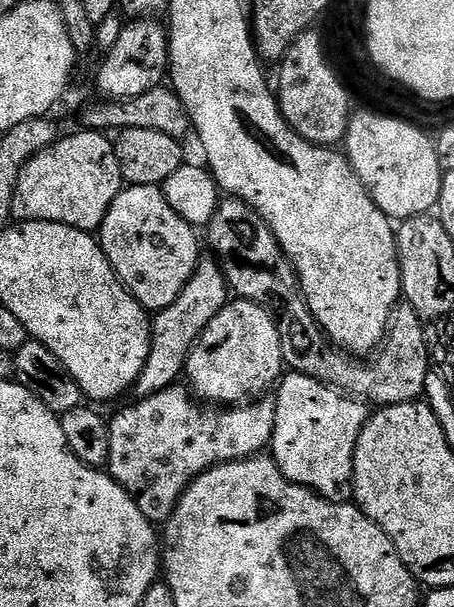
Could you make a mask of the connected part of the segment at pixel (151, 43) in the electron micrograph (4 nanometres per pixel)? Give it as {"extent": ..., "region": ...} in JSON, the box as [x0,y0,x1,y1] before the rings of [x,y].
{"extent":[99,21,169,99],"region":[[[143,21],[135,23],[133,27],[123,27],[119,37],[112,45],[112,49],[105,53],[106,59],[99,71],[99,89],[107,99],[130,99],[145,95],[164,84],[169,73],[169,33],[166,28],[151,23],[155,21]]]}

